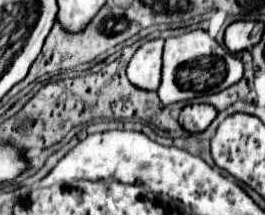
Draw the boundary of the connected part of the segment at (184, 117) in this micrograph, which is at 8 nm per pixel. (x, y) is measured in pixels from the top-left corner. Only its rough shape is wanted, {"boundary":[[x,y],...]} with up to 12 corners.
{"boundary":[[213,105],[183,107],[179,123],[185,131],[199,133],[215,119]]}

